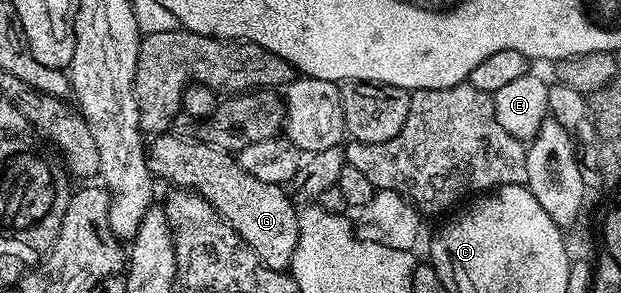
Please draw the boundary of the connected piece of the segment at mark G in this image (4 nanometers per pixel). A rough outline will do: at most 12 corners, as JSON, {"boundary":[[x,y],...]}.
{"boundary":[[159,134],[147,165],[290,269],[299,212],[230,151]]}

